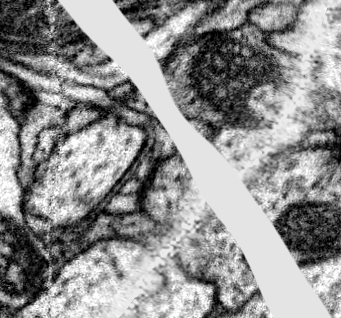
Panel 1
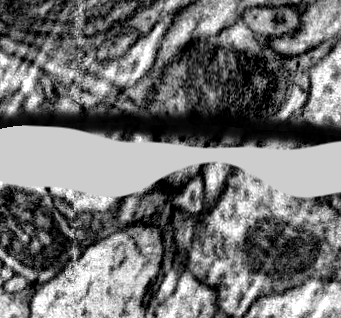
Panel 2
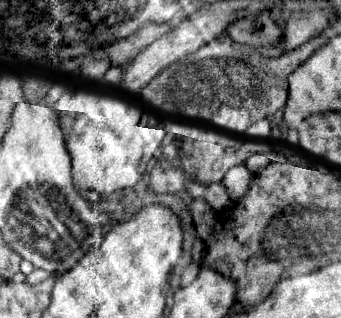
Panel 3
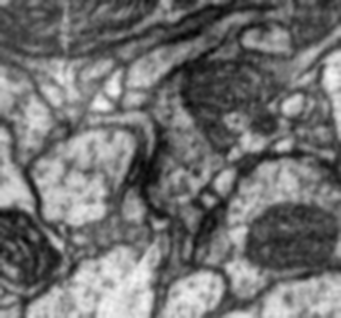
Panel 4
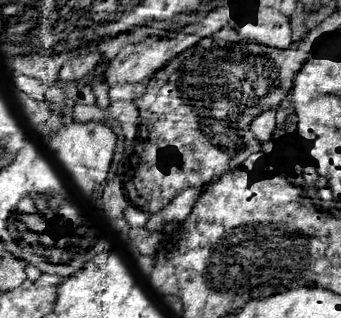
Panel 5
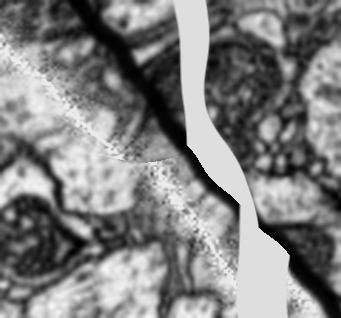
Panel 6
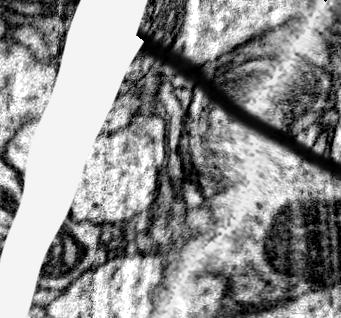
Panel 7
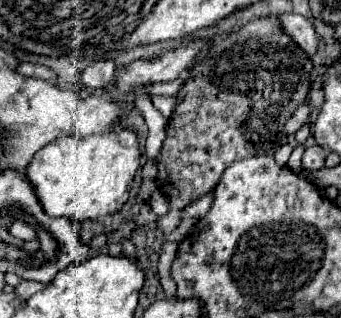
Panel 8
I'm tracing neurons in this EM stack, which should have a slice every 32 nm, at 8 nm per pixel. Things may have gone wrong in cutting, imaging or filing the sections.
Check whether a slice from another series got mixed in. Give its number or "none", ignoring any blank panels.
none

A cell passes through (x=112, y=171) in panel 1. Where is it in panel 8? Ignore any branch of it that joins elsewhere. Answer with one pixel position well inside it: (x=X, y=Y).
(x=78, y=178)

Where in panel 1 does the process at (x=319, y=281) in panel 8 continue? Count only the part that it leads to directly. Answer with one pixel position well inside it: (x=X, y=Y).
(x=308, y=208)

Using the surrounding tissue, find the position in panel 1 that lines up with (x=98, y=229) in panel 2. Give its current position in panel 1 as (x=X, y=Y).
(x=74, y=246)

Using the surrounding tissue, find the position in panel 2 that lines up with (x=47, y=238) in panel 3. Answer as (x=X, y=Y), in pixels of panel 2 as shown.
(x=27, y=246)

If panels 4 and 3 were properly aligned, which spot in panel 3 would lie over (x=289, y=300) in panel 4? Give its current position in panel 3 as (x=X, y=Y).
(x=298, y=299)

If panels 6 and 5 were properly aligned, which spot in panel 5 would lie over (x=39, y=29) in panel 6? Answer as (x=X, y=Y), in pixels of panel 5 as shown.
(x=42, y=49)

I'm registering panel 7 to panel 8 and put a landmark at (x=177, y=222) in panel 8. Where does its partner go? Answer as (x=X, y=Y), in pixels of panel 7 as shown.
(x=208, y=213)

